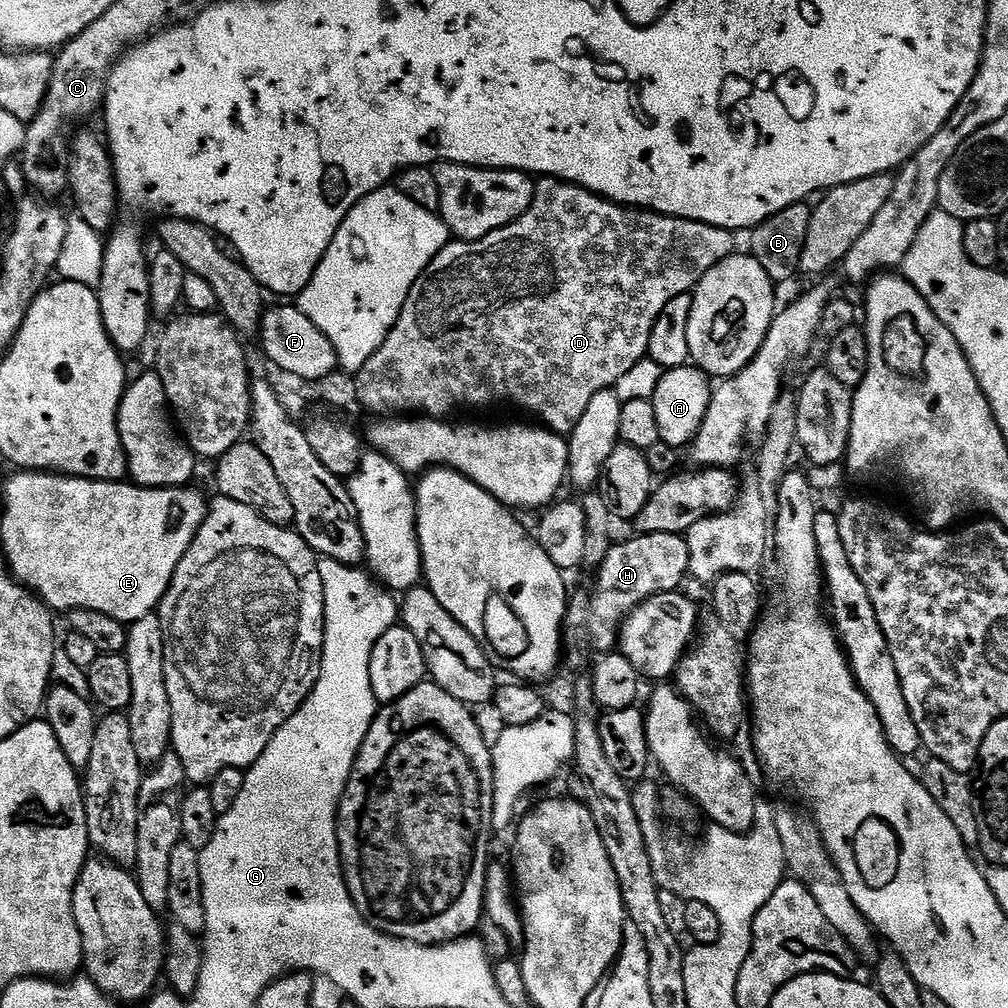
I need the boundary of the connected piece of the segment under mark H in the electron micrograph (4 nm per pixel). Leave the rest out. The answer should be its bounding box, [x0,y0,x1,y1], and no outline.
[562,532,690,670]

